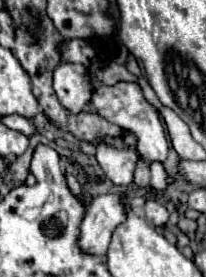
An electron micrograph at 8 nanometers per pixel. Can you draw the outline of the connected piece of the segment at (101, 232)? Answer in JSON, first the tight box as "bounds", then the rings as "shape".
{"bounds":[78,188,136,254],"shape":[[[128,188],[126,192],[102,194],[88,204],[88,214],[80,226],[78,240],[84,252],[106,254],[114,228],[122,224],[132,210],[128,204],[128,198],[132,196],[136,196],[136,190]]]}

